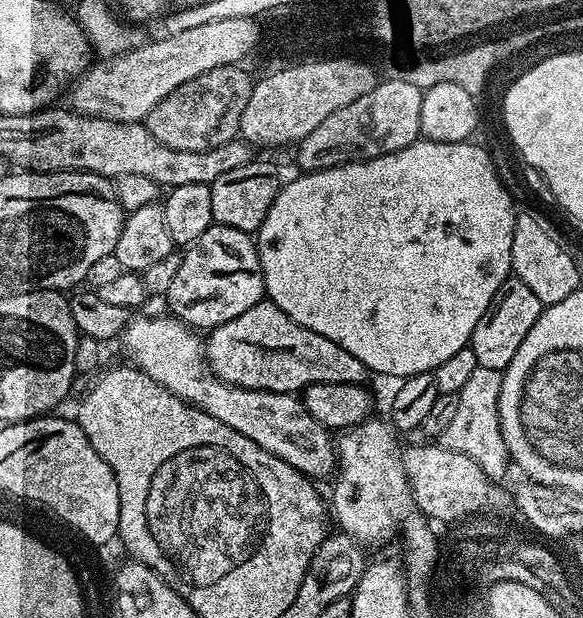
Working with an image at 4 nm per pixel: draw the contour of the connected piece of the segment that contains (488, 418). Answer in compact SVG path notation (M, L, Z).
M478 367L472 372L463 390L456 395L459 410L455 410L455 419L439 437L443 447L467 454L467 458L471 458L471 462L475 462L487 474L487 478L498 482L504 481L504 476L511 469L507 442L503 442L503 430L499 422L499 390L503 390L501 374L502 370Z

